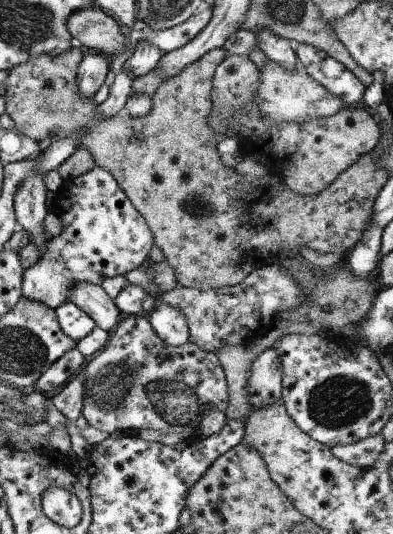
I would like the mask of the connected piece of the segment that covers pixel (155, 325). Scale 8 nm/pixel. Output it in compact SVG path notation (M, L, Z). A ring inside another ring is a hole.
M158 300L155 309L149 313L149 321L158 338L167 345L179 347L189 342L189 326L185 316L173 306Z

